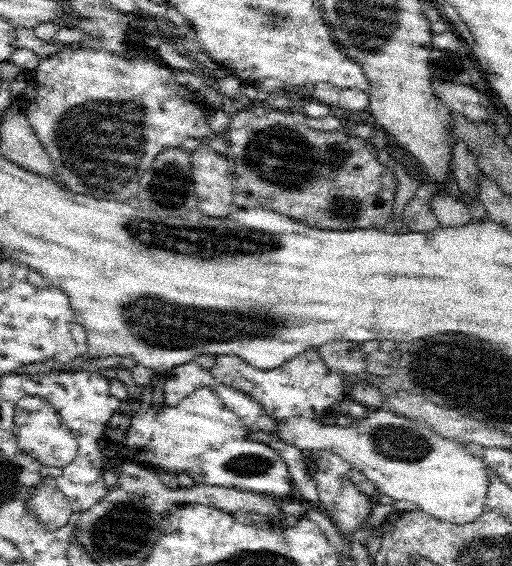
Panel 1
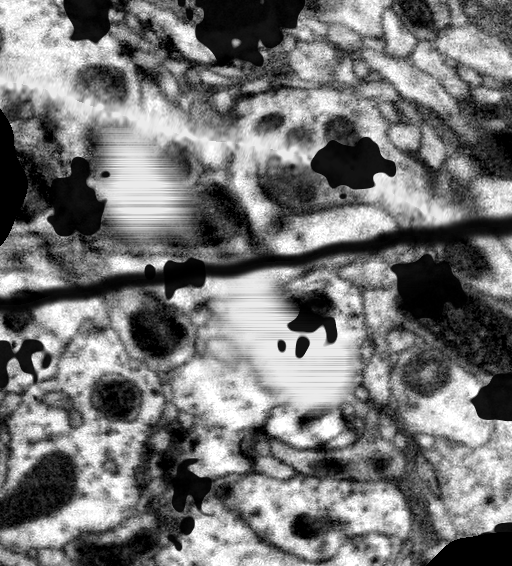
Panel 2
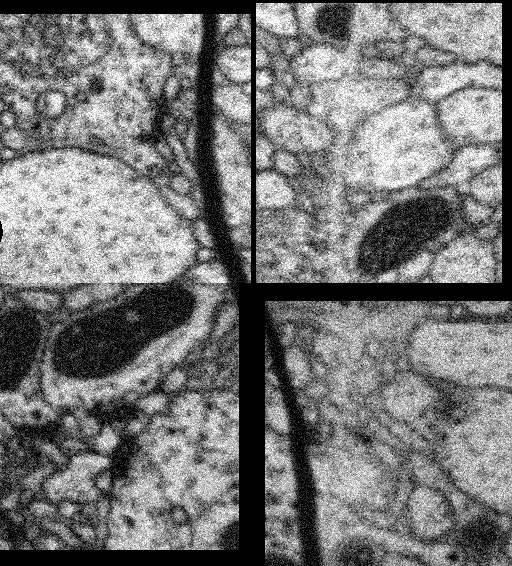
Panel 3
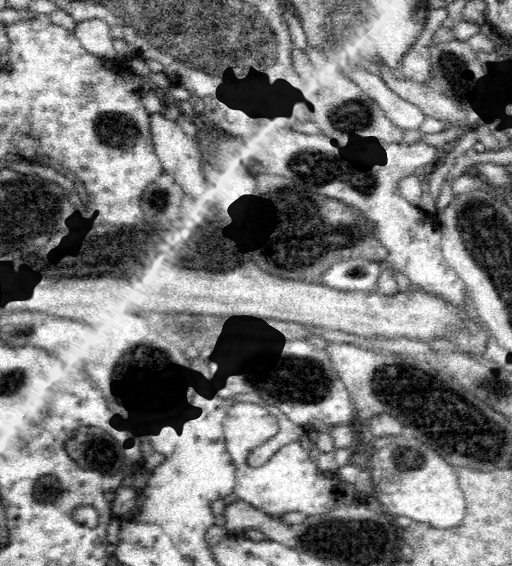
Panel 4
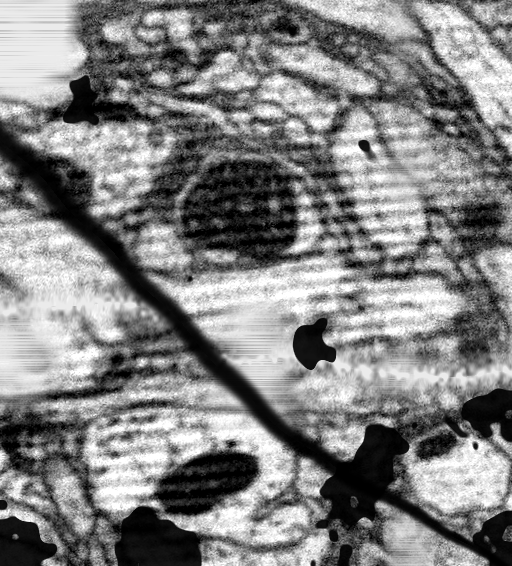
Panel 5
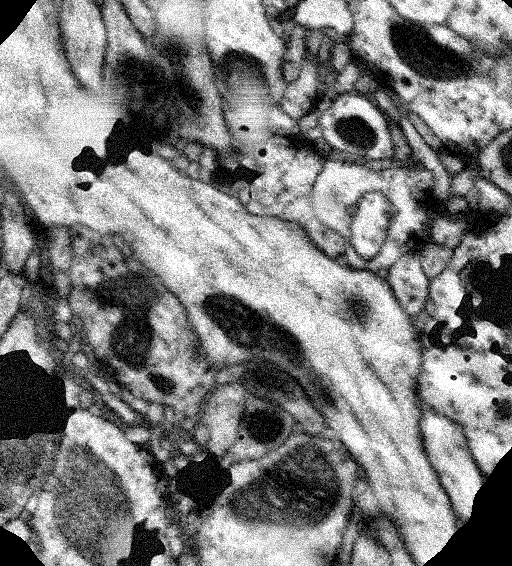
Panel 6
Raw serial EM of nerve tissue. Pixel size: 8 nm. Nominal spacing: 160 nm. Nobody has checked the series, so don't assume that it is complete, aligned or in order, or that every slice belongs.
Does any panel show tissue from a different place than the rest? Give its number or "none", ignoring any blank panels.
3

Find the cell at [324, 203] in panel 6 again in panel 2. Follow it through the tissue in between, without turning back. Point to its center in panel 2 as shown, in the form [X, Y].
[229, 408]

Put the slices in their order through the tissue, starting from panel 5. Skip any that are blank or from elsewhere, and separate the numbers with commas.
5, 1, 6, 2, 4

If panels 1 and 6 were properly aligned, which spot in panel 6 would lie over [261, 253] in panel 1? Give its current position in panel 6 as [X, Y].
[236, 308]

